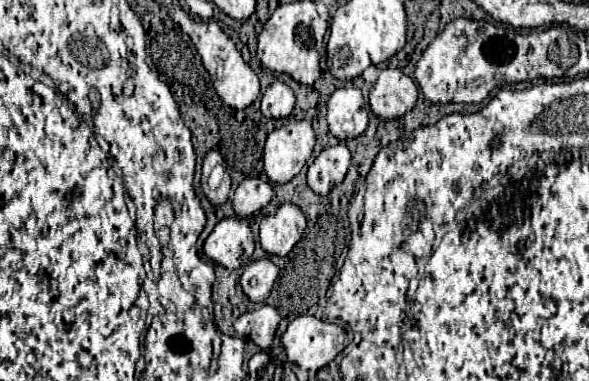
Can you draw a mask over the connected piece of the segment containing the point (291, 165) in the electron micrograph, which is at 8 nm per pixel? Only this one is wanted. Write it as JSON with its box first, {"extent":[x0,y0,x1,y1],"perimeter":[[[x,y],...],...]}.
{"extent":[263,120,315,184],"perimeter":[[[293,120],[275,128],[265,142],[263,162],[265,174],[271,182],[285,184],[301,172],[315,146],[315,132],[311,122]]]}

